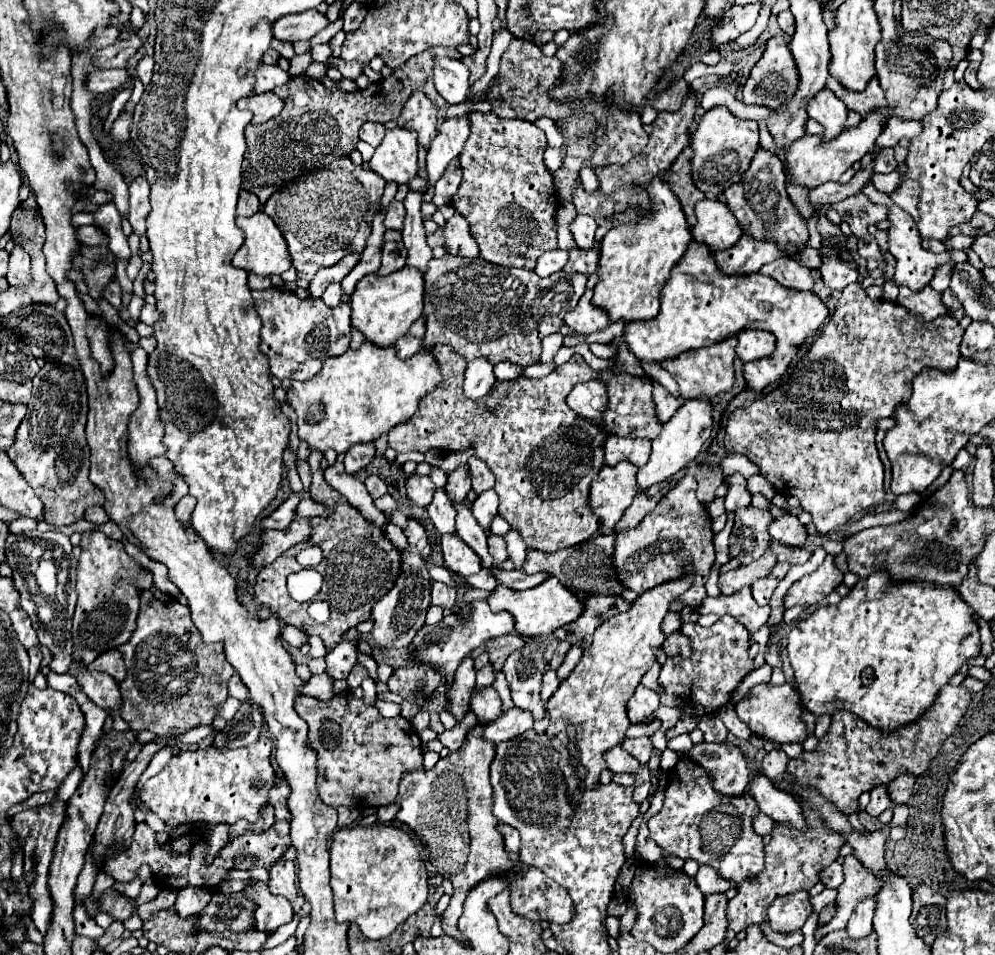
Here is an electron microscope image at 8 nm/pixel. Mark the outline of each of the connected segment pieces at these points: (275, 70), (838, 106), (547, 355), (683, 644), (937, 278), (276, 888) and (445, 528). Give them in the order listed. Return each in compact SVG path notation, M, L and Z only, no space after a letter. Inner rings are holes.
M261 64L257 68L257 72L255 72L255 86L253 86L253 90L255 90L255 94L265 94L265 92L269 92L269 90L273 90L277 86L283 86L289 78L291 76L285 70L281 70L277 64L273 64L273 66Z
M823 88L815 94L815 98L811 98L811 104L807 104L807 114L825 126L827 140L843 132L843 122L847 120L845 104L829 88Z
M551 334L551 336L543 338L541 346L543 346L543 350L541 350L539 362L553 362L557 350L563 346L563 336L561 334Z
M675 632L673 636L669 636L665 642L663 642L663 650L665 650L665 654L681 654L683 658L687 658L689 654L691 654L691 646L687 646L689 644L689 638L687 636L683 636L681 632Z
M947 262L947 264L943 264L943 266L939 266L939 268L943 268L942 270L936 270L934 273L931 282L929 283L935 290L939 290L939 292L943 292L947 286L949 286L951 280L951 274L953 268L955 268L955 262Z
M281 860L269 870L269 874L271 874L271 880L269 880L271 894L279 894L279 896L287 898L289 902L297 898L297 866L295 866L295 862Z
M437 488L433 502L427 506L427 512L429 512L429 518L431 518L433 526L437 528L437 532L455 534L455 516L457 514L455 514L455 508L449 502L447 494L441 488Z

